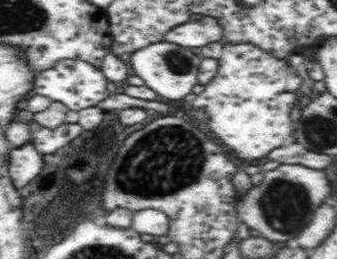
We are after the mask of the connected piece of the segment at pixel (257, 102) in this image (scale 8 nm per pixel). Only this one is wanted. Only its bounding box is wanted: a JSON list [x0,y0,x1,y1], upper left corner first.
[193,44,302,161]

